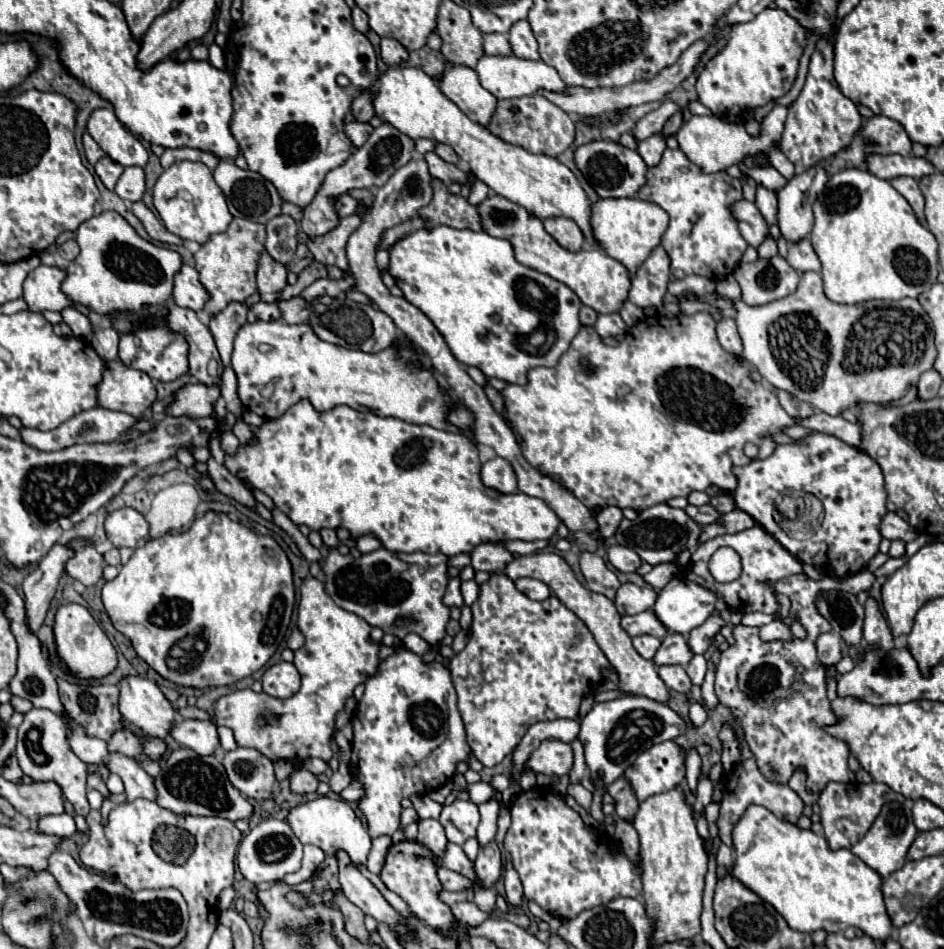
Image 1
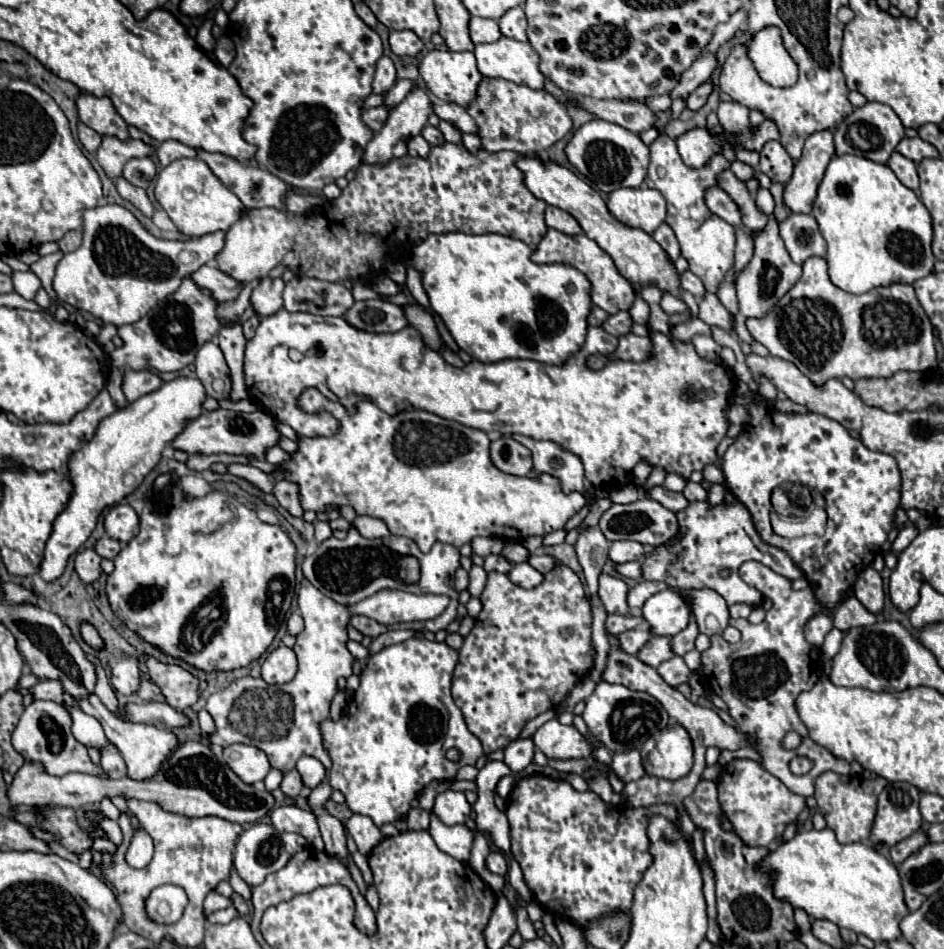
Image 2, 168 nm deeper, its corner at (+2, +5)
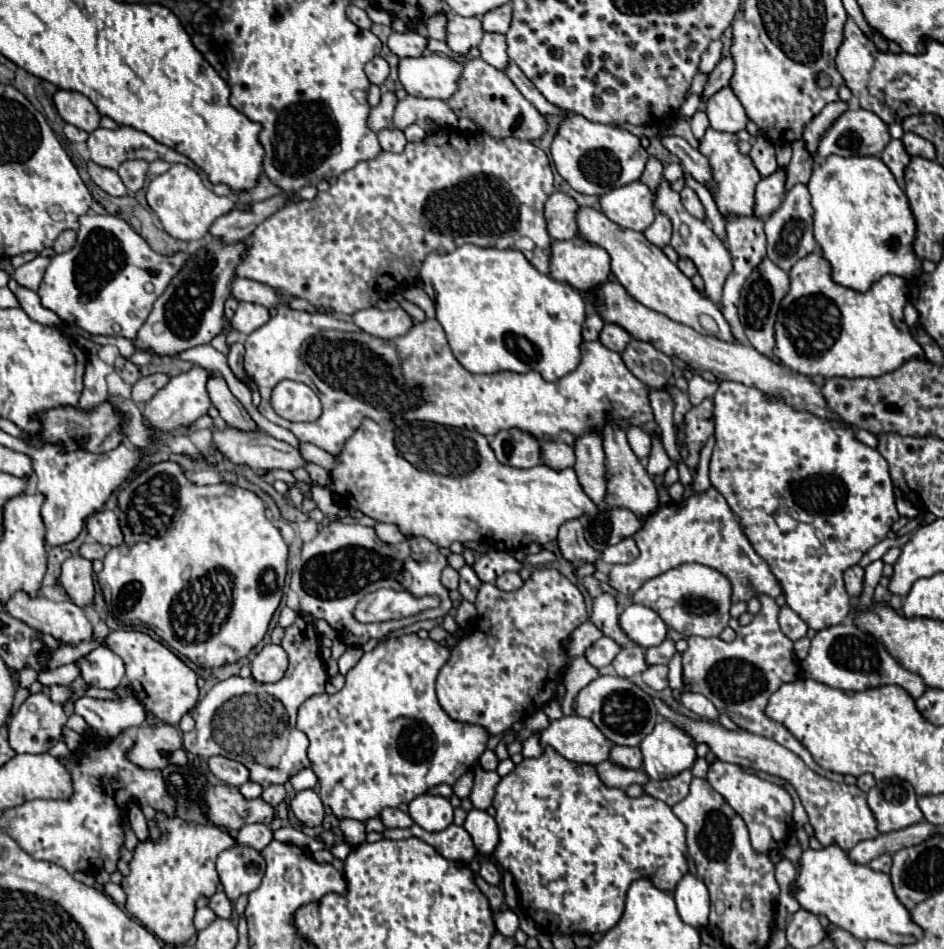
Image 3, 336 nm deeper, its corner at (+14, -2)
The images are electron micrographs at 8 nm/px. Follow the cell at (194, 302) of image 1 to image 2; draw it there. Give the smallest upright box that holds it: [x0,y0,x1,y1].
[192,264,244,304]

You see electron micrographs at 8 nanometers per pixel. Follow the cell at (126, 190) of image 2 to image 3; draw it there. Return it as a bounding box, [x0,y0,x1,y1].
[88,161,128,197]

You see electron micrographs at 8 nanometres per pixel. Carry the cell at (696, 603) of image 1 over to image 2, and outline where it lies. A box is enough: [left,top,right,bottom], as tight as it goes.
[642,590,690,636]

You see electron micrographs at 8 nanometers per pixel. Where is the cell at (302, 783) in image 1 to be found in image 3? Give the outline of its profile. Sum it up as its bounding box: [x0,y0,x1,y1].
[262,785,286,805]

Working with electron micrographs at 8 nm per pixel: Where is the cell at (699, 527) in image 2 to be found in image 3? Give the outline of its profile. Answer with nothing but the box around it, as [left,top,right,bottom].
[610,487,782,603]

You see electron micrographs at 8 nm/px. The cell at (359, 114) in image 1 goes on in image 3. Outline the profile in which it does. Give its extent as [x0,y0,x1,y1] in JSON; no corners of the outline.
[366,57,388,85]

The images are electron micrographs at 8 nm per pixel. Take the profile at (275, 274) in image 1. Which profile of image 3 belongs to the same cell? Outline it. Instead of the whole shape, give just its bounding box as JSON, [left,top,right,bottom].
[230,303,270,335]

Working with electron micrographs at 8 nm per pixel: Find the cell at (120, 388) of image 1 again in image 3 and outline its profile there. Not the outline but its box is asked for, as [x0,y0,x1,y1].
[132,373,168,403]

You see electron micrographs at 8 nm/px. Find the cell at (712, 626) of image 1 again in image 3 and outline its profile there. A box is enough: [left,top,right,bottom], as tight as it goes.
[646,639,676,665]

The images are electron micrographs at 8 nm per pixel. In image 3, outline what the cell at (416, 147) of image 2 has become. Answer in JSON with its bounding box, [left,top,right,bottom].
[378,129,406,153]

